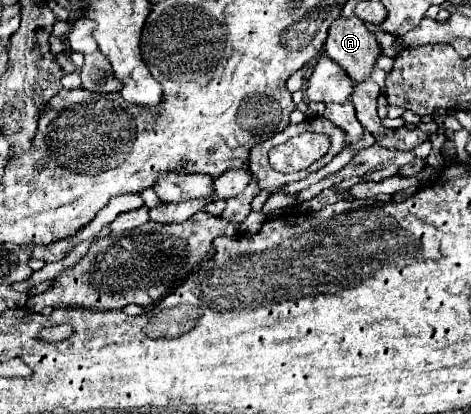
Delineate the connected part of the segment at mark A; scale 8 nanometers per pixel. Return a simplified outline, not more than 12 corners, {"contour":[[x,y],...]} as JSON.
{"contour":[[354,16],[332,24],[324,52],[354,82],[376,68],[382,48]]}

